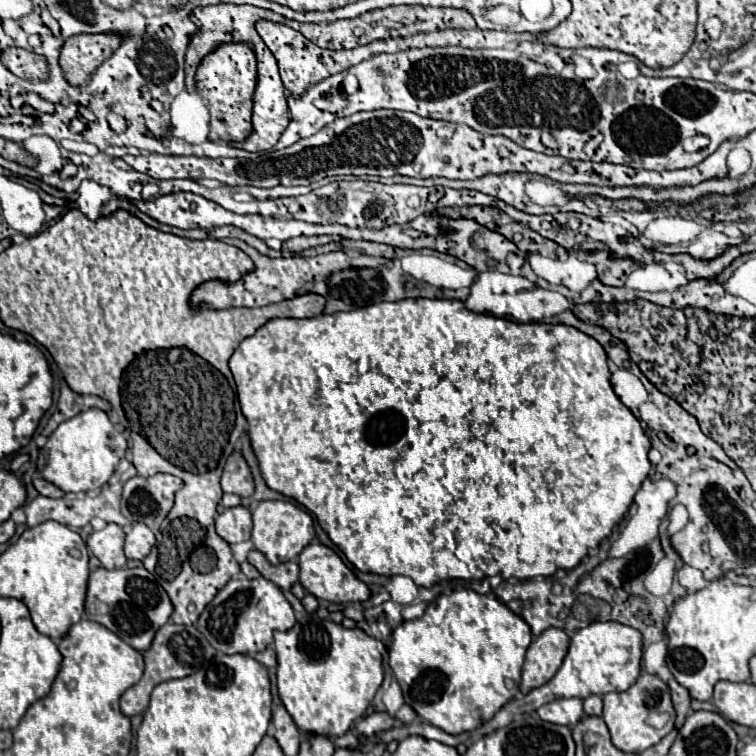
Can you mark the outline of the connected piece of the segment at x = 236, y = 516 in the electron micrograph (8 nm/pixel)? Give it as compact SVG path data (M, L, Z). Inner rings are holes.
M243 506L229 508L215 518L215 530L227 544L251 538L251 512Z

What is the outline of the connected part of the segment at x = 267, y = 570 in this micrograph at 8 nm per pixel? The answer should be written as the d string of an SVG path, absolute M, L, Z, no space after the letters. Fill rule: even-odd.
M251 550L249 552L249 558L247 558L263 578L267 578L269 582L277 584L279 588L283 590L289 590L297 580L299 580L299 566L297 562L283 562L279 566L271 566L265 556L257 550Z

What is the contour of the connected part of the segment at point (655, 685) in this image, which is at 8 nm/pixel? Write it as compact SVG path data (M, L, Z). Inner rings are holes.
M643 672L639 680L625 692L609 692L603 696L603 720L611 732L611 742L631 754L641 754L643 750L655 746L663 736L667 736L673 730L673 720L675 720L675 708L671 704L671 690L667 682L663 682L655 674ZM649 714L669 714L669 720L665 722L663 728L653 728L647 724Z

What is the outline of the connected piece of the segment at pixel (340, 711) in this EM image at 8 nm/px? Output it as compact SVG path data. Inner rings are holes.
M303 616L287 632L275 632L275 652L277 652L277 690L281 702L291 714L293 722L307 738L307 734L327 734L329 738L339 738L351 728L355 718L361 718L377 688L383 682L381 652L377 650L377 640L367 636L363 630L347 630L331 620L319 620L317 616Z

